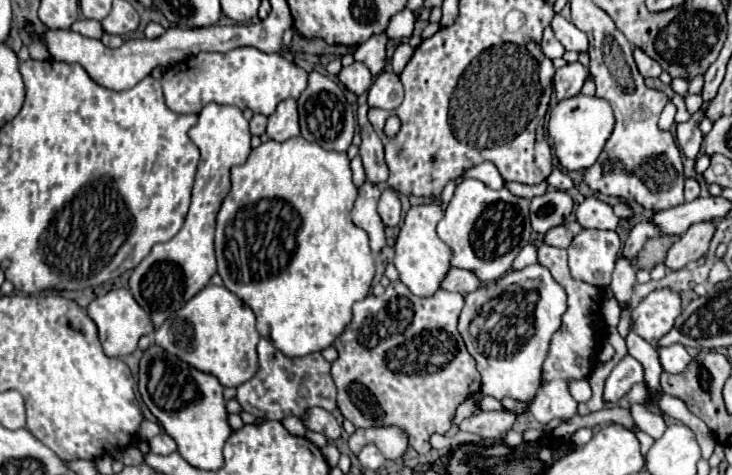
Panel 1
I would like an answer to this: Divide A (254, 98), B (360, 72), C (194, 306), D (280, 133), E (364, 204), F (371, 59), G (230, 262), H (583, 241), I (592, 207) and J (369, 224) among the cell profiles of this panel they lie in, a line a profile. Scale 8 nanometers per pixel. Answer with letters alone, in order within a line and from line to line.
A
B
C
D
E J
F
G
H
I

